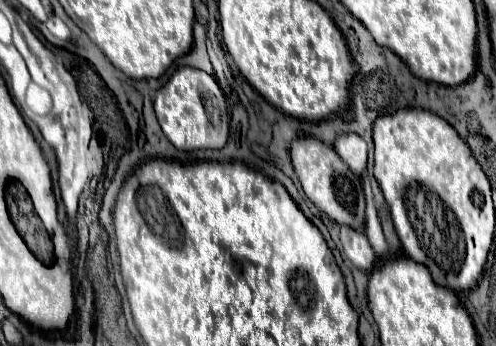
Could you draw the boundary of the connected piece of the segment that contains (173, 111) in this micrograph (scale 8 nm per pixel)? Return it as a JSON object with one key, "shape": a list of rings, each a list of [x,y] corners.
{"shape":[[[180,67],[154,95],[154,111],[168,141],[182,151],[222,149],[228,141],[228,105],[212,75],[194,67]]]}

